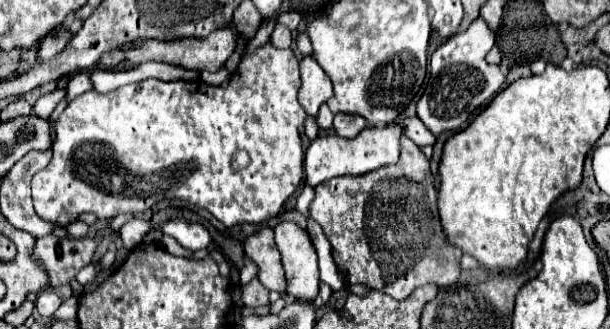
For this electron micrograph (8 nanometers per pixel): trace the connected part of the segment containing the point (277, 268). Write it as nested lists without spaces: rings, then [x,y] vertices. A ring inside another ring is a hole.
[[[262,228],[260,232],[248,236],[244,242],[244,252],[258,266],[258,280],[268,290],[278,290],[282,294],[286,288],[286,278],[280,264],[280,252],[274,242],[274,230]]]

